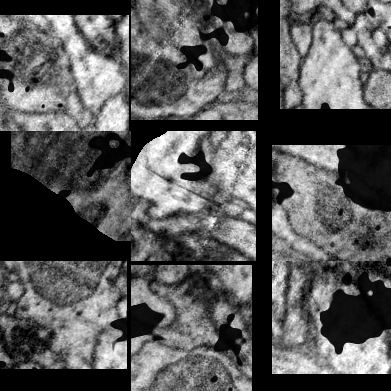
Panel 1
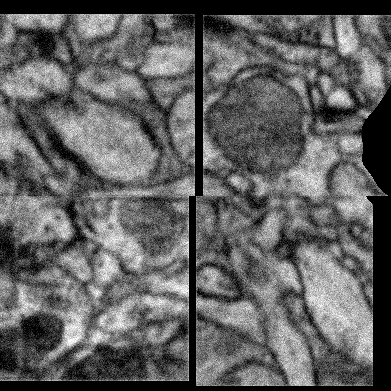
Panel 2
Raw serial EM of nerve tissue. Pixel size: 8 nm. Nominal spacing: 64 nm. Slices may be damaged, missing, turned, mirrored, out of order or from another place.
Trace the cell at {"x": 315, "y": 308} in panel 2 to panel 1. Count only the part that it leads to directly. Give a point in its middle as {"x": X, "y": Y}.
{"x": 328, "y": 77}

